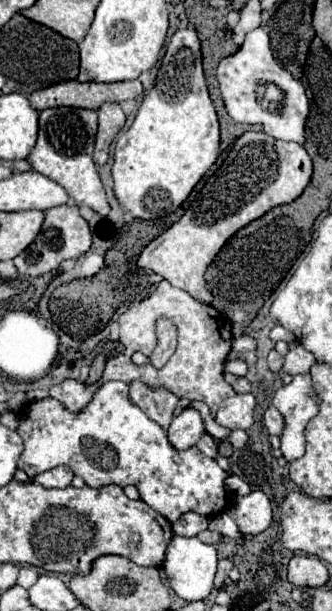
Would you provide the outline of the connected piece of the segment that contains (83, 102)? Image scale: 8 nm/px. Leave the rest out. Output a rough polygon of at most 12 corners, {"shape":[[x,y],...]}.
{"shape":[[62,81],[30,95],[48,107],[98,109],[142,95],[142,83]]}

